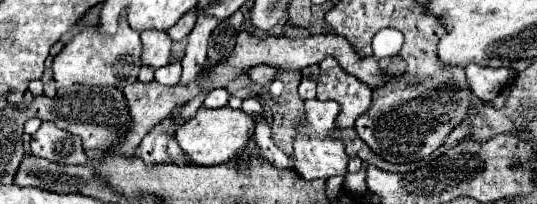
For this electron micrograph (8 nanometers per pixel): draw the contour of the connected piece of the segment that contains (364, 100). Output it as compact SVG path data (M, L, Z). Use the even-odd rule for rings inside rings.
M334 56L320 62L318 100L336 100L342 106L336 128L352 128L356 118L370 108L370 98L372 88L338 68Z

